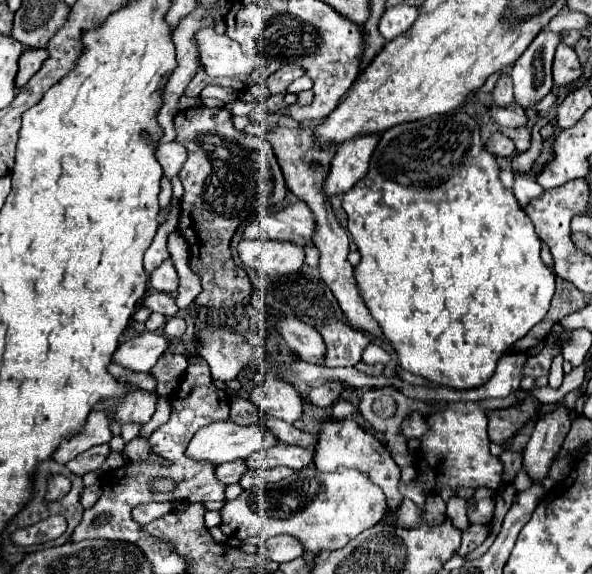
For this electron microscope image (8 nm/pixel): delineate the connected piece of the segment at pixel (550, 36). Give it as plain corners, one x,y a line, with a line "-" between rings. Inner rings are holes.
545,27
513,65
511,79
515,85
515,103
523,109
531,109
533,101
543,99
553,89
551,65
561,41
563,33
555,33

